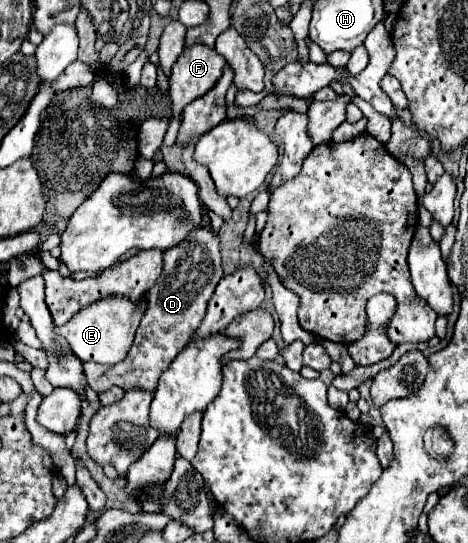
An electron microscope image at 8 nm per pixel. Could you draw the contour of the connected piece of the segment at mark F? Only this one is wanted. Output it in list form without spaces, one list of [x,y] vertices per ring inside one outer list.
[[[192,45],[178,57],[169,79],[172,113],[180,113],[190,101],[202,97],[222,75],[226,59],[206,45]]]

